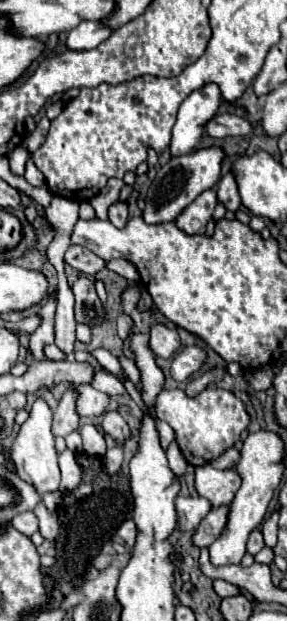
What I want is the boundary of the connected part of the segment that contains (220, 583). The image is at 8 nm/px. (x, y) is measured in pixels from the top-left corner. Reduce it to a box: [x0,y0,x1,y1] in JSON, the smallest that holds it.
[214,580,240,598]

